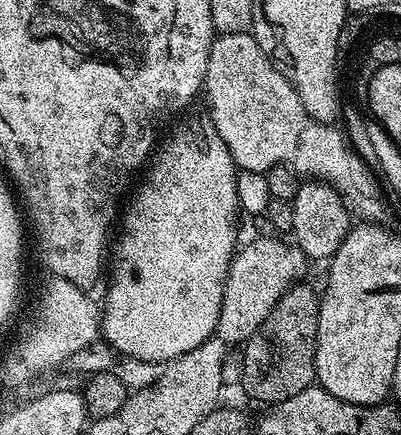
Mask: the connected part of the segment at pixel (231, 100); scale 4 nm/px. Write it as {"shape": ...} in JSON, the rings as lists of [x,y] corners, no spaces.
{"shape":[[[231,33],[214,38],[213,48],[209,51],[203,95],[209,98],[208,118],[212,119],[214,129],[219,133],[219,137],[223,137],[233,162],[242,172],[266,173],[277,164],[285,164],[298,176],[332,183],[341,192],[354,216],[361,215],[357,217],[365,221],[380,220],[385,207],[381,204],[380,193],[377,192],[377,179],[369,172],[368,165],[353,152],[352,145],[345,140],[343,132],[336,131],[336,126],[321,123],[306,113],[293,84],[286,79],[284,72],[277,69],[252,34]]]}

